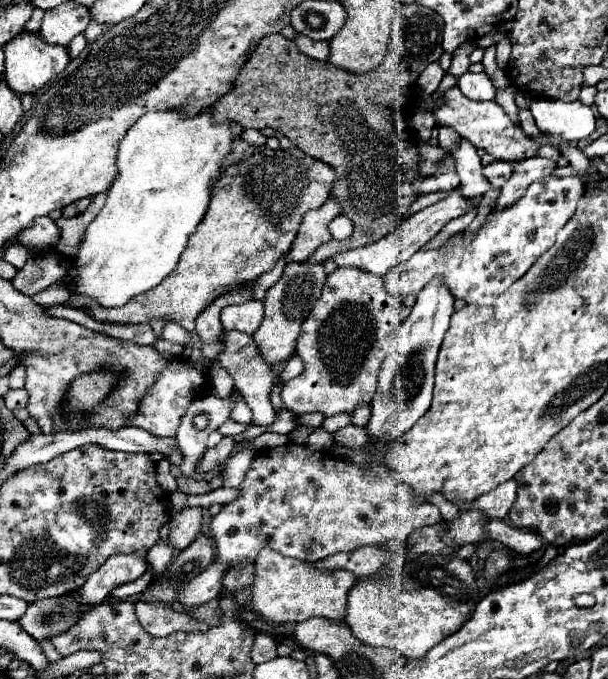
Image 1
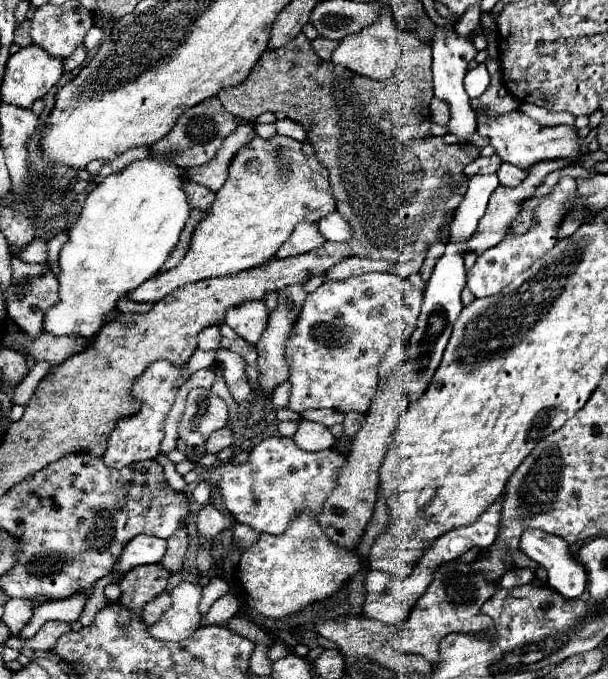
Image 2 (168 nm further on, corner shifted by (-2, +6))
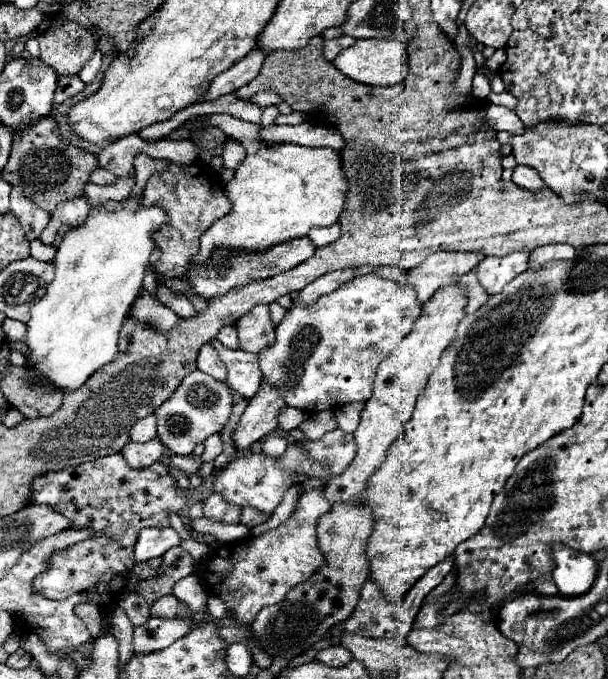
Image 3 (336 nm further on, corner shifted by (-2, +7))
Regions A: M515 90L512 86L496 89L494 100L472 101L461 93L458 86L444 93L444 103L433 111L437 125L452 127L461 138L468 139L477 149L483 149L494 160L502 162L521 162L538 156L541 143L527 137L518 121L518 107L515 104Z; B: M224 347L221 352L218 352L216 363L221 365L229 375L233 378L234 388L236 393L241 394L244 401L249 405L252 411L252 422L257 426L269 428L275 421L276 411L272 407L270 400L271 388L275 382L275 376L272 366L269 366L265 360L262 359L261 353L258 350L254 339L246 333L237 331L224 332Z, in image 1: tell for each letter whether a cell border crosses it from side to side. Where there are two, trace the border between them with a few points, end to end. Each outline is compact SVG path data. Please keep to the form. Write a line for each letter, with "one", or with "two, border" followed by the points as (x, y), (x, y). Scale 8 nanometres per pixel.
A: two, border (493, 100), (505, 111), (517, 120)
B: one

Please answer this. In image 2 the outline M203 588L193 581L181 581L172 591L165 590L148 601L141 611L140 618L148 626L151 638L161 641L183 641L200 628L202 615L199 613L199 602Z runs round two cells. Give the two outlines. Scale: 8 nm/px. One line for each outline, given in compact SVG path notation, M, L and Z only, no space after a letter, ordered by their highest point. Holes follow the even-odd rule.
M181 581L170 591L172 605L155 624L148 626L151 638L161 641L183 641L200 628L199 602L204 587L193 581Z
M165 590L157 595L151 601L148 601L142 611L140 618L143 620L143 623L147 626L155 624L160 617L171 608L172 599L170 592Z

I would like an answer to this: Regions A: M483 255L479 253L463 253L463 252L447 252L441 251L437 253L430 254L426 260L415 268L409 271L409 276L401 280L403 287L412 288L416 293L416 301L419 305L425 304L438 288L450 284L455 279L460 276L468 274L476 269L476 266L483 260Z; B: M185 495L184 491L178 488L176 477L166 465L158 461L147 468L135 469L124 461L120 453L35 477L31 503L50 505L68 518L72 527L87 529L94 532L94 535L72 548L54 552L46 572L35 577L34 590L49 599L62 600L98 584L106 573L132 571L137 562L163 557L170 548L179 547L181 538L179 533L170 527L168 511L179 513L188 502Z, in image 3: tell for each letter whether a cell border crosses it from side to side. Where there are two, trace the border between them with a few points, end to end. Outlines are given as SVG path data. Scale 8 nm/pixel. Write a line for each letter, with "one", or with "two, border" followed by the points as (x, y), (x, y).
A: one
B: two, border (169, 527), (149, 526), (145, 527), (138, 534), (133, 547), (135, 563)

